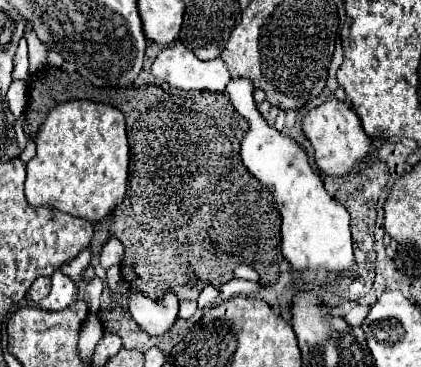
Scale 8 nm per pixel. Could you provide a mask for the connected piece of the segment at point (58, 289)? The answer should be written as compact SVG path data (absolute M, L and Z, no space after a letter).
M59 271L51 279L53 279L51 293L43 301L33 303L33 307L45 309L45 311L63 311L71 303L77 301L77 285L75 285L75 281L71 277L59 273Z

